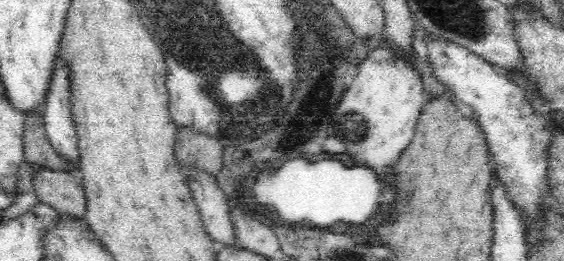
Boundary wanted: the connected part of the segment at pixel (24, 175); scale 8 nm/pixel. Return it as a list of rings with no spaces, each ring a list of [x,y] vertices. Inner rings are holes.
[[[32,112],[25,117],[25,131],[22,136],[23,162],[19,169],[17,188],[22,193],[30,192],[32,188],[32,164],[42,168],[68,172],[66,160],[52,148],[45,133],[43,114]]]

